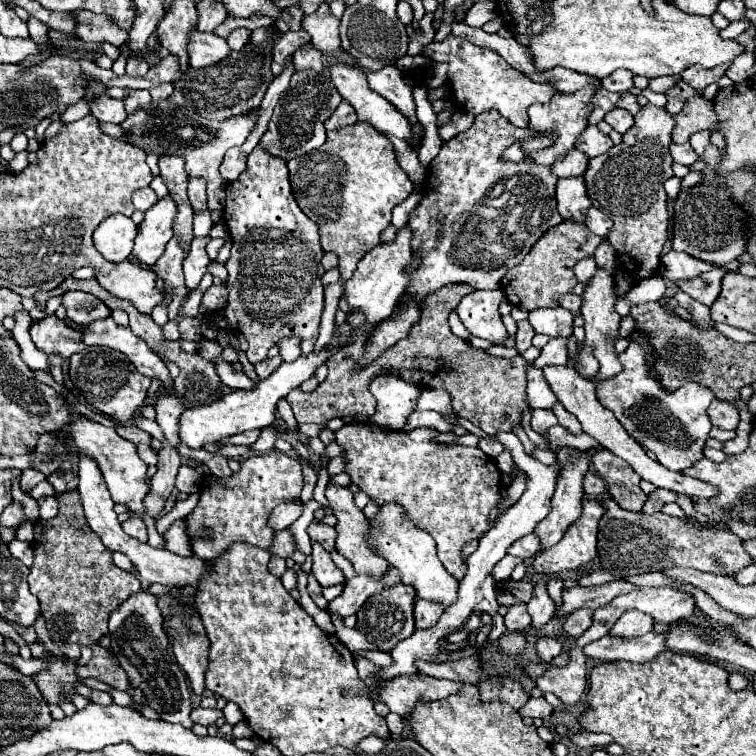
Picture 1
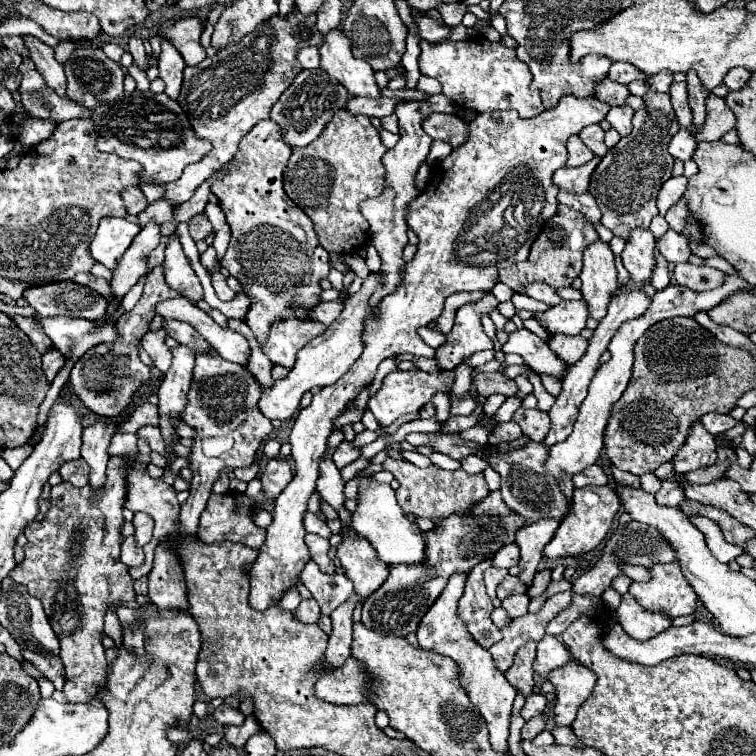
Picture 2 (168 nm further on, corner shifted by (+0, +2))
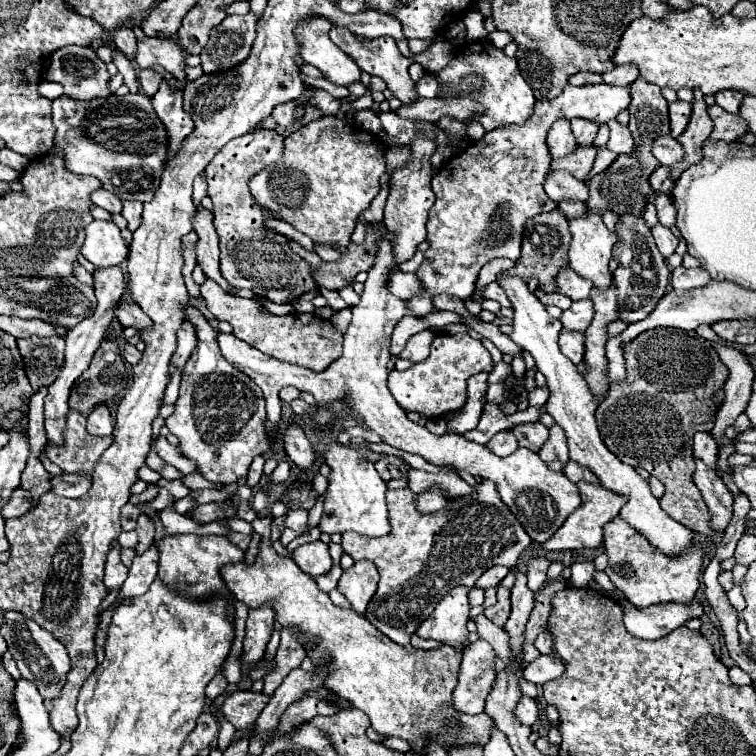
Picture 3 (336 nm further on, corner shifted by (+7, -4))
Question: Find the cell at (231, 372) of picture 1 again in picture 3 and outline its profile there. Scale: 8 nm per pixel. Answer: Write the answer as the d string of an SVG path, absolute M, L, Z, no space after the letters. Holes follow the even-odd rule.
M122 298L116 308L114 308L114 314L116 314L116 320L122 324L122 326L136 326L140 332L144 328L148 328L150 320L144 316L144 312L140 312L140 308L128 300L128 298Z

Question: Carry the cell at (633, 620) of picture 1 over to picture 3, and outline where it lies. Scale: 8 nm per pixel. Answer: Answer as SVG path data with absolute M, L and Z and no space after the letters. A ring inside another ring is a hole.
M694 598L688 606L680 606L680 602L666 602L648 608L636 610L628 600L620 602L624 606L624 626L626 630L642 640L664 638L672 630L684 626L692 618L700 618L704 614L702 604Z

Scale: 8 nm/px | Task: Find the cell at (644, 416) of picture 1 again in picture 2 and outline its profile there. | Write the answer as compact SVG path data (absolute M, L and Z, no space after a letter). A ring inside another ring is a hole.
M695 422L691 424L689 428L689 434L687 434L687 440L685 444L681 444L679 452L673 456L673 468L675 472L691 472L691 470L697 470L701 466L711 466L715 464L717 460L717 454L715 454L715 436L711 436L701 422Z

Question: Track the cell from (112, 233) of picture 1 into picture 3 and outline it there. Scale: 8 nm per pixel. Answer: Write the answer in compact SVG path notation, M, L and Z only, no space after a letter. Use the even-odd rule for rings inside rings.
M94 220L86 228L82 256L98 268L120 266L128 258L128 248L112 220Z

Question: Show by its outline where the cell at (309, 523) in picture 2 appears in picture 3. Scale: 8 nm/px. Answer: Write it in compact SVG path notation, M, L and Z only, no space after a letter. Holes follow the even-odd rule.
M290 510L286 514L284 524L296 532L302 532L306 528L306 520L308 520L308 512L306 510Z

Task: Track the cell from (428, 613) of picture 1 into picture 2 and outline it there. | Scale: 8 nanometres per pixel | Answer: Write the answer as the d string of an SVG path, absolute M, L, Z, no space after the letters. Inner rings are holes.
M455 572L451 574L451 578L447 580L447 588L439 594L439 600L435 600L435 604L427 610L427 614L423 616L423 620L419 622L417 628L417 640L419 646L425 650L435 650L443 656L451 656L457 666L459 666L459 682L467 688L467 692L471 692L471 702L479 708L481 716L487 722L489 734L491 734L491 744L497 752L505 752L507 750L507 736L509 736L509 712L511 712L511 704L515 700L517 690L505 680L505 676L495 668L489 650L483 650L467 632L465 624L457 618L455 610L457 610L457 600L463 594L463 586L465 586L465 574Z

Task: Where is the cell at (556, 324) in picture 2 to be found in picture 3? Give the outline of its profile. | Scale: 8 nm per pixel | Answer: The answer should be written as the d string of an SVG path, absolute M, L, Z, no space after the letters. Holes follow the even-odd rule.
M586 298L586 300L580 300L580 302L572 302L572 306L562 312L560 322L568 330L584 332L590 326L590 322L592 322L592 314L594 314L592 300Z

